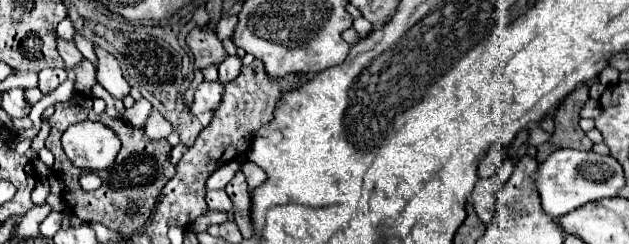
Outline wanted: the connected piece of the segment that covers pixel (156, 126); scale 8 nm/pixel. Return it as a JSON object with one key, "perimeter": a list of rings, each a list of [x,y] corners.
{"perimeter":[[[152,110],[150,112],[150,118],[146,122],[146,136],[150,140],[162,140],[162,138],[168,138],[168,134],[172,132],[172,124],[168,120],[164,120],[164,116],[158,112],[158,110]]]}

